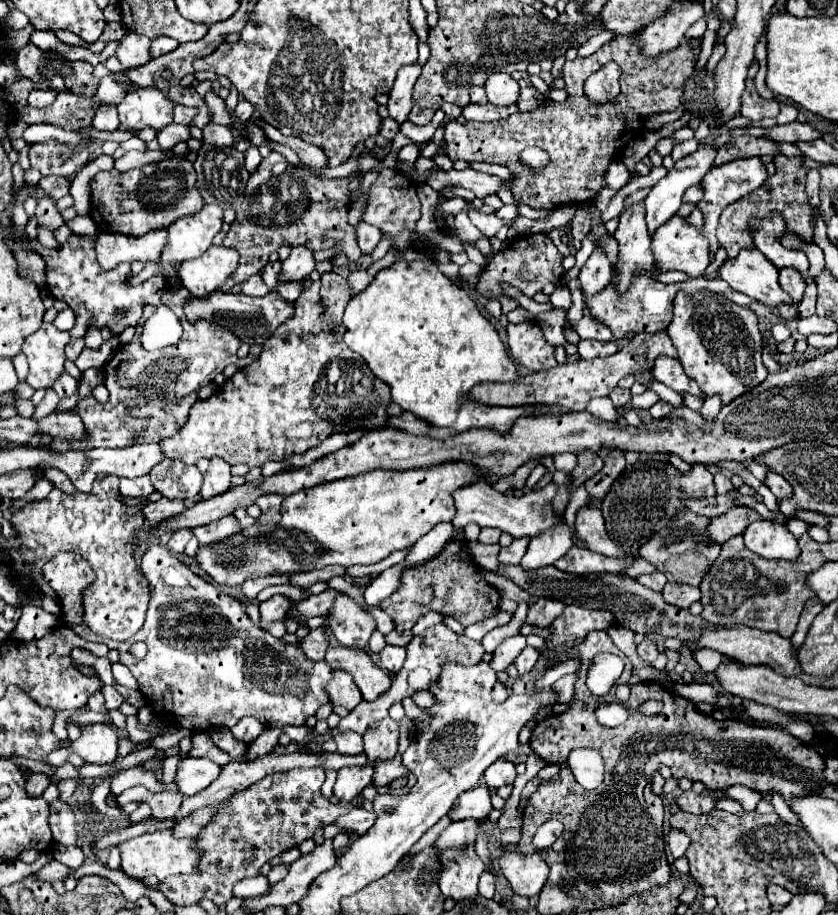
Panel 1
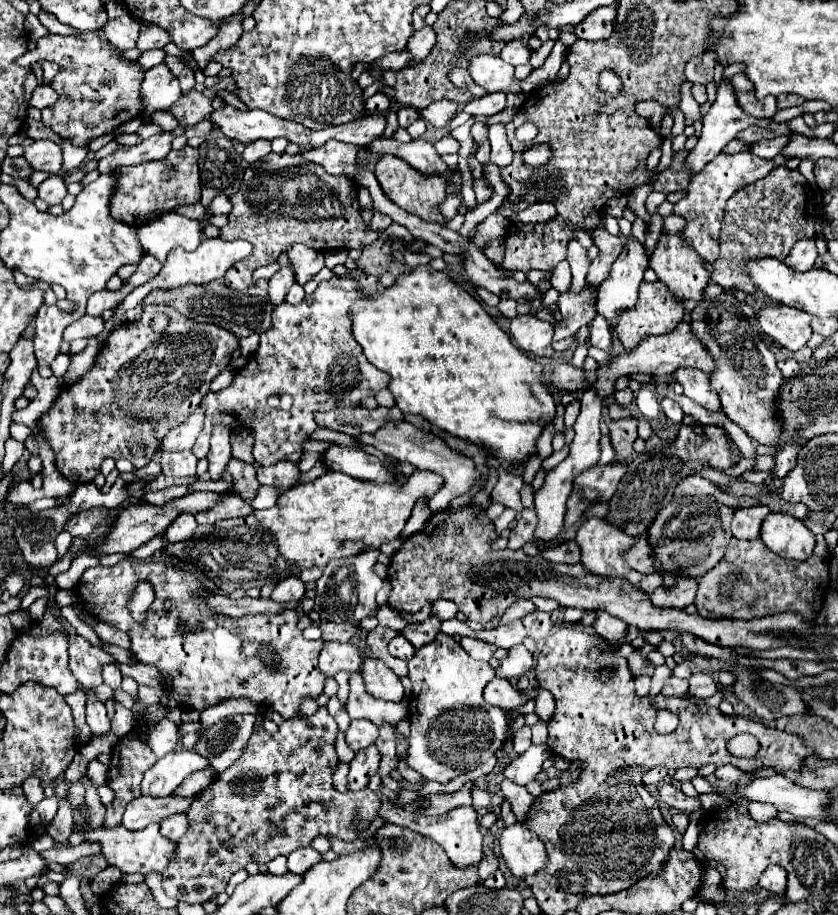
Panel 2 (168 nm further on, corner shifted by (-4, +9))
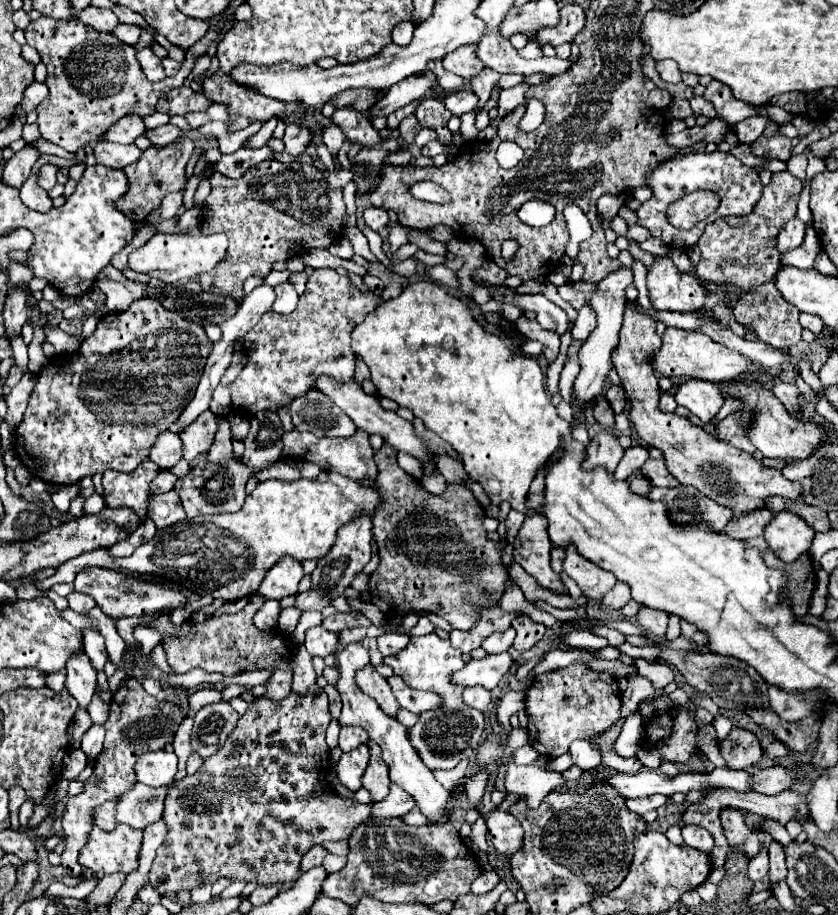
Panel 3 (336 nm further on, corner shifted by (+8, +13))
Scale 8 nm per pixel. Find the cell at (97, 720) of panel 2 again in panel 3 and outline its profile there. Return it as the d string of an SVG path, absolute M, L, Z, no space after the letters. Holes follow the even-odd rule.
M84 652L74 654L66 664L66 690L82 710L88 710L92 694L96 692L96 670Z

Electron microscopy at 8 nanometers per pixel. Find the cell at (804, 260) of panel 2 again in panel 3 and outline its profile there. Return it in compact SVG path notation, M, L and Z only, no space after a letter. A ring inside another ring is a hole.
M796 218L796 220L790 220L782 226L782 230L776 238L776 248L780 254L784 254L792 248L798 248L802 242L804 242L804 224Z

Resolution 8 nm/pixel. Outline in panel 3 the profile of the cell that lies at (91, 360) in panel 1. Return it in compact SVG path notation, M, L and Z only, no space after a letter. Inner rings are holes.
M156 234L140 250L130 254L128 266L138 274L148 274L152 280L174 284L182 278L196 280L200 274L210 272L220 260L224 260L228 238L224 234L190 236L190 234Z

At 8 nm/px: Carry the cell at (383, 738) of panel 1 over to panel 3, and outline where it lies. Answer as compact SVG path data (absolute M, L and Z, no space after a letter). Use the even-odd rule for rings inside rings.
M368 740L368 748L370 748L370 764L362 776L362 786L370 790L372 800L382 800L382 798L386 798L388 786L390 786L388 766L384 764L384 760L380 756L378 744L372 744L372 740Z

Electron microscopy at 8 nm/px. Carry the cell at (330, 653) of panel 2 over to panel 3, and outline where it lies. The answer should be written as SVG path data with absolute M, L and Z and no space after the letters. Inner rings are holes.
M320 626L310 628L310 630L306 632L304 646L306 646L306 650L310 652L310 656L326 658L326 656L338 652L338 634L328 632L328 630L320 628Z

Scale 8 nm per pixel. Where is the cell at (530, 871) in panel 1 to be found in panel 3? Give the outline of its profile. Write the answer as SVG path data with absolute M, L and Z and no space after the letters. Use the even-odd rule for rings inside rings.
M500 810L486 814L484 820L496 852L506 858L514 856L520 850L524 838L524 830L518 824L518 820L510 812L500 812Z

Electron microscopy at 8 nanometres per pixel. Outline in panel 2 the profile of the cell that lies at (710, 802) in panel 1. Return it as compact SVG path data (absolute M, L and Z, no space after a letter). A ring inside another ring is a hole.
M664 784L660 788L660 804L666 806L666 808L674 808L674 810L680 810L680 812L686 812L690 814L692 810L702 810L700 806L700 800L698 798L688 798L682 794L682 790L674 788L672 784Z

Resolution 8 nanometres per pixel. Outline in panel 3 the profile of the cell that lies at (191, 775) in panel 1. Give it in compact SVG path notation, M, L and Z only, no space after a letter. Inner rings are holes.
M158 750L140 756L136 762L136 778L148 786L164 786L174 780L178 770L178 756L174 752Z

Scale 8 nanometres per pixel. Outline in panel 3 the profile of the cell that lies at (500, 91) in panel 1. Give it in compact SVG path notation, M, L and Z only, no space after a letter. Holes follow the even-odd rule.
M468 44L468 46L462 46L454 52L450 52L448 56L442 58L442 62L448 72L454 72L454 74L462 76L464 80L472 80L474 76L478 76L484 70L480 60L476 60L476 44Z

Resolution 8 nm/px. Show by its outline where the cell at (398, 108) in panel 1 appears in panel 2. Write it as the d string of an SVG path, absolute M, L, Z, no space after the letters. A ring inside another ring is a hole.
M424 26L422 30L414 32L412 38L408 40L408 48L412 48L412 52L416 52L416 56L420 56L420 62L428 56L428 52L434 48L436 44L436 32L432 26Z

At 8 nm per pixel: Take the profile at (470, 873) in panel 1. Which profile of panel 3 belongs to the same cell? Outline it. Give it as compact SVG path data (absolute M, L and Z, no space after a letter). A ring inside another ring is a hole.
M344 648L338 654L338 670L340 670L340 680L336 684L340 696L342 696L342 716L340 716L340 724L342 726L360 726L368 732L370 740L374 740L380 748L382 748L382 758L390 768L390 780L392 784L400 786L402 790L406 790L410 796L414 796L418 808L422 810L422 814L428 818L430 824L438 824L442 818L452 818L454 814L454 794L448 792L446 788L442 788L442 784L434 778L432 770L428 770L418 752L412 748L412 744L408 742L406 736L406 726L402 726L398 720L394 720L392 716L384 714L380 710L380 706L368 698L366 694L360 692L360 688L354 682L354 674L356 670L364 668L370 662L368 652L364 648Z

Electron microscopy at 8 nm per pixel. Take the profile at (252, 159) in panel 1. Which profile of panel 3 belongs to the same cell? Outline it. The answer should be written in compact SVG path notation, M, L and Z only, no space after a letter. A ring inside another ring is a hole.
M270 118L268 122L264 122L262 128L244 142L244 146L246 146L246 148L262 148L262 146L272 138L272 132L274 132L276 124L278 124L276 118Z

